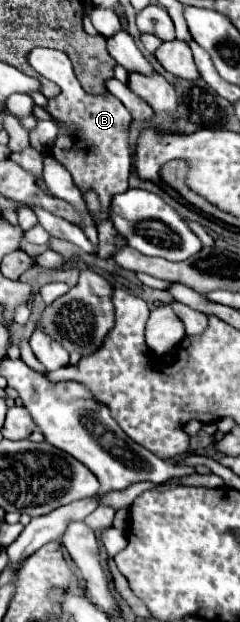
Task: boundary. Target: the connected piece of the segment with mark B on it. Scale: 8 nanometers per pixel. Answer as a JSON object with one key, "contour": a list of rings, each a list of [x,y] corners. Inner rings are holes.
{"contour":[[[37,47],[29,53],[27,61],[41,77],[47,77],[49,81],[61,87],[61,93],[49,101],[47,111],[55,119],[65,123],[65,129],[59,129],[59,137],[49,149],[49,153],[57,157],[69,169],[75,185],[81,191],[85,189],[97,191],[101,199],[101,207],[103,207],[101,217],[107,219],[107,209],[109,209],[113,195],[123,193],[129,187],[127,185],[129,167],[131,167],[131,157],[127,149],[127,127],[131,123],[129,111],[111,93],[107,95],[85,93],[73,73],[69,57],[63,51]]]}

